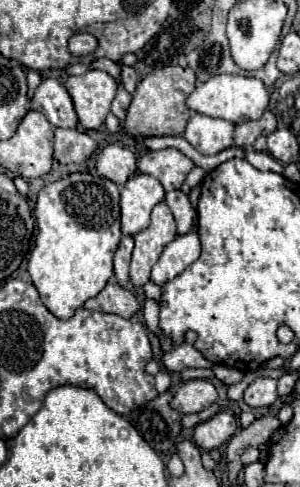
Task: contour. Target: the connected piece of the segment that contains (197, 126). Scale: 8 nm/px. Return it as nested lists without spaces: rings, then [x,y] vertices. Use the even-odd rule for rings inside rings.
[[[194,113],[188,119],[184,137],[202,155],[216,155],[234,145],[234,125],[224,119]]]

